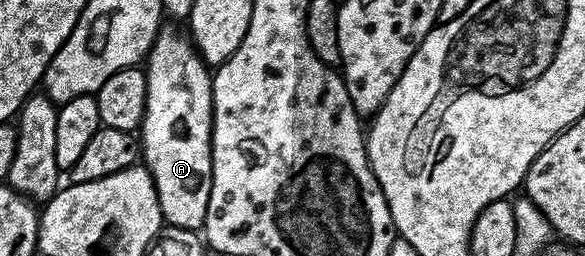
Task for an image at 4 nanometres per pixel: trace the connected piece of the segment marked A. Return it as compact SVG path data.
M161 32L156 35L150 48L143 67L146 76L146 108L144 119L140 121L138 141L142 147L143 165L152 173L165 223L199 231L206 220L206 204L210 200L212 183L212 74L195 46L181 34Z

